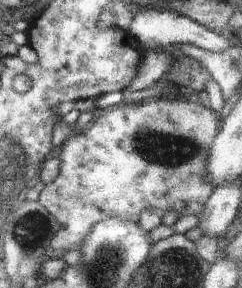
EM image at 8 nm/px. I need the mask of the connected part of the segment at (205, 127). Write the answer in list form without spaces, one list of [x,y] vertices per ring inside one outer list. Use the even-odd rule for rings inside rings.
[[[163,96],[151,102],[123,101],[104,112],[99,111],[87,129],[68,136],[60,147],[60,174],[44,186],[39,203],[59,224],[55,238],[46,249],[48,259],[63,259],[70,250],[80,250],[82,242],[95,224],[108,216],[132,218],[140,222],[140,216],[148,208],[154,208],[160,216],[175,211],[181,216],[204,212],[205,204],[215,189],[206,174],[208,156],[218,134],[218,120],[212,109],[200,103]]]

